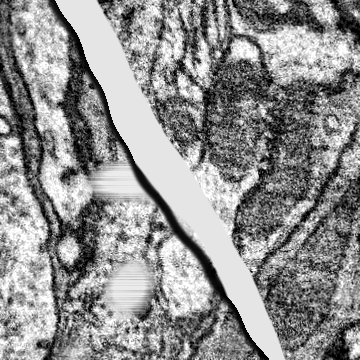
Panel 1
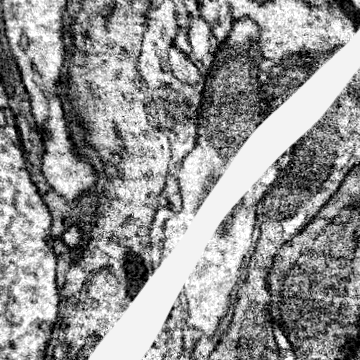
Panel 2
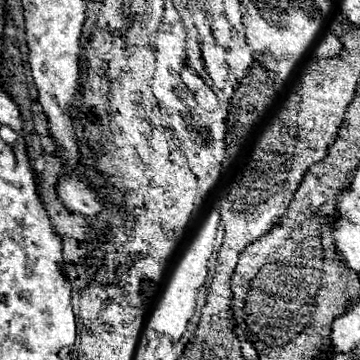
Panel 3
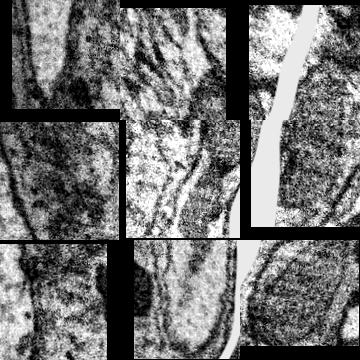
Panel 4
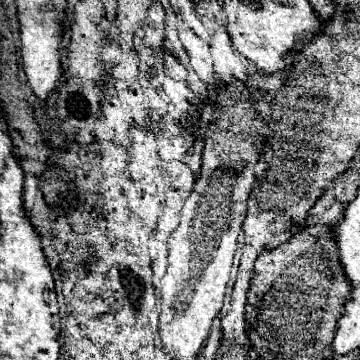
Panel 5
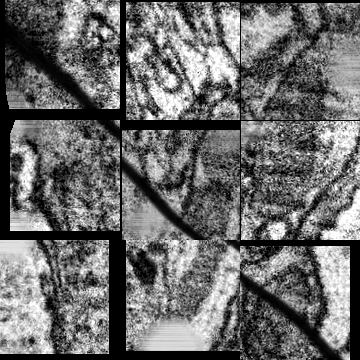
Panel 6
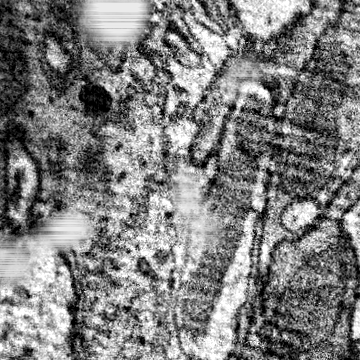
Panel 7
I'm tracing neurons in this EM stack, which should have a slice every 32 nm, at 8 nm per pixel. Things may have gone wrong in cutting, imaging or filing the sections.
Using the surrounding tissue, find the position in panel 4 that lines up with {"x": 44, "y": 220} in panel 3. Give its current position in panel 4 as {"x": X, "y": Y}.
{"x": 22, "y": 213}

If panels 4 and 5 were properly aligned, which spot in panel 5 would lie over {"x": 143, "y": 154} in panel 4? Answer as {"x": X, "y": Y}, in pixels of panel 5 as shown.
{"x": 146, "y": 159}

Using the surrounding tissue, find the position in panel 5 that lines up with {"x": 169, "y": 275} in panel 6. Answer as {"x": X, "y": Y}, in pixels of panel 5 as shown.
{"x": 156, "y": 292}

